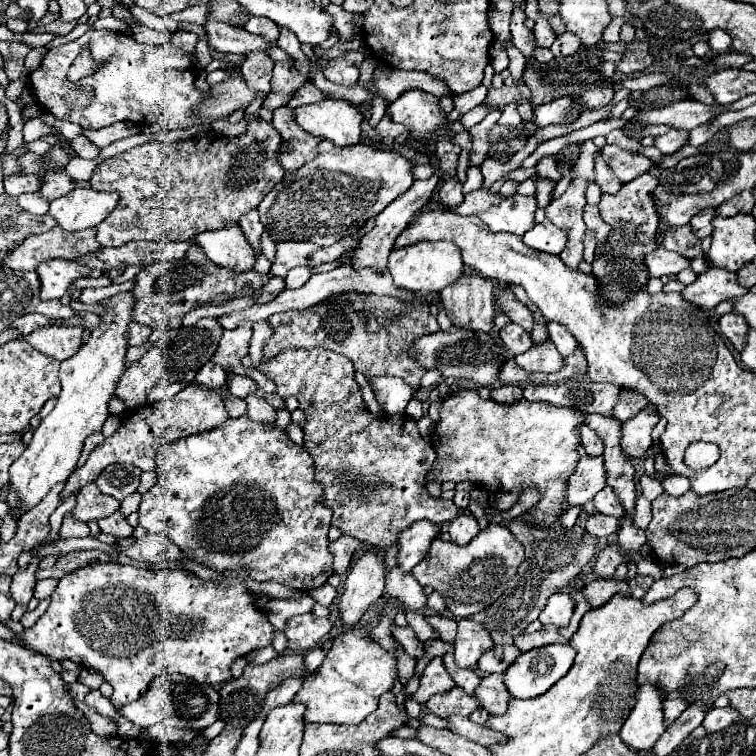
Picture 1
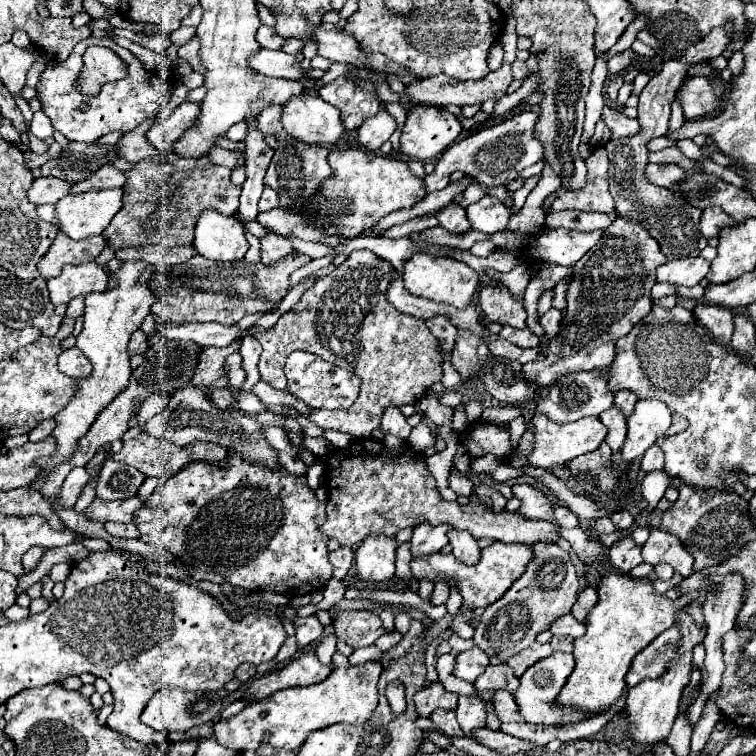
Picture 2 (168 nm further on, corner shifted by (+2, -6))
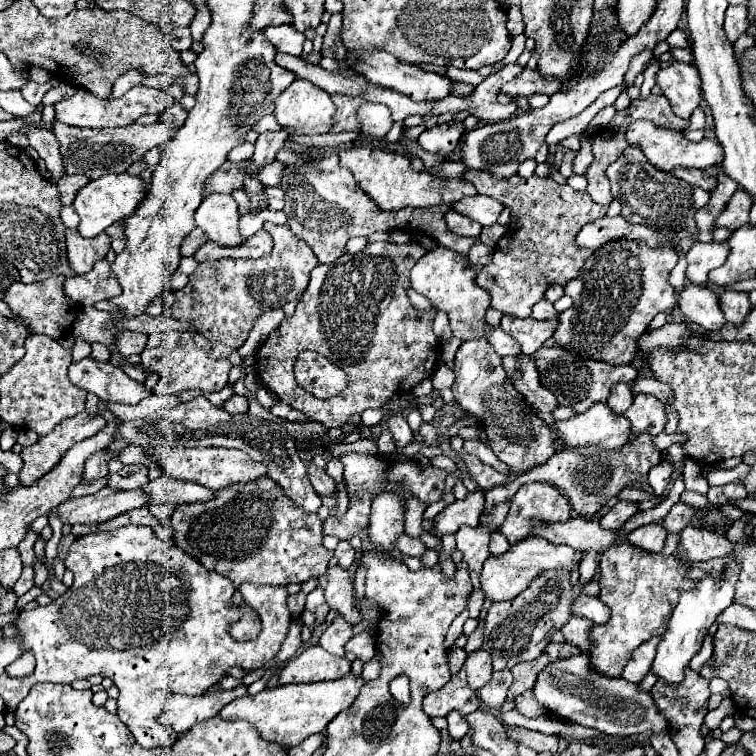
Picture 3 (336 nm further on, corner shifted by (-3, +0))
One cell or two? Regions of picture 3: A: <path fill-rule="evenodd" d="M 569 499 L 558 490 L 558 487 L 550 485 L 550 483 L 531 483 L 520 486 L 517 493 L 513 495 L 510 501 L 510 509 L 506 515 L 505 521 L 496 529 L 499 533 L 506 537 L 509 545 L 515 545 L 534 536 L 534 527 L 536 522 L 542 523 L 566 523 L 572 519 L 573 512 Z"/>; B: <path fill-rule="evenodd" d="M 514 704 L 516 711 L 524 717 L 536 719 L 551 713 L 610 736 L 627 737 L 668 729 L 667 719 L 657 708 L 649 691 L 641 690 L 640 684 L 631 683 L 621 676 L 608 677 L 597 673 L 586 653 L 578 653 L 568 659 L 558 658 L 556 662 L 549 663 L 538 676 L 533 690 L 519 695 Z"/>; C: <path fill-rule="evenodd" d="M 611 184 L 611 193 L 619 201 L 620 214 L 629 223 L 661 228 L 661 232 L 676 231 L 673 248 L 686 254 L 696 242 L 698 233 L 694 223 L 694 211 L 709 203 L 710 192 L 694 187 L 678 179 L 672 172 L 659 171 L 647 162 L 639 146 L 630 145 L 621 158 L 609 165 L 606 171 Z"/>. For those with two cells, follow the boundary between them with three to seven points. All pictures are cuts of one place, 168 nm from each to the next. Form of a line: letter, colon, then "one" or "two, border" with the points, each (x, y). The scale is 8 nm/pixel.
A: one
B: two, border (532, 690), (534, 697), (549, 712)
C: one

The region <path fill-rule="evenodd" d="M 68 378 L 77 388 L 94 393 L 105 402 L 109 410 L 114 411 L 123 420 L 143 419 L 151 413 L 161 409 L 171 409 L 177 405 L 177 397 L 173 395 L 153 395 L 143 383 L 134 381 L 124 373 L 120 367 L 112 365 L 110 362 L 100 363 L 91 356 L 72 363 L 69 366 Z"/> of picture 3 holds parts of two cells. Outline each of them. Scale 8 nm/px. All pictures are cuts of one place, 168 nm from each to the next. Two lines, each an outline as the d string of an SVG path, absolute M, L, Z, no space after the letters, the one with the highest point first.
M91 356L72 363L68 378L77 388L94 393L110 405L134 407L153 395L143 383L128 377L120 367L115 367L110 362L100 363Z
M151 395L134 407L126 407L124 404L110 405L108 402L105 402L105 405L109 410L114 411L119 418L131 421L143 419L161 409L175 407L177 397L173 397L173 395Z

